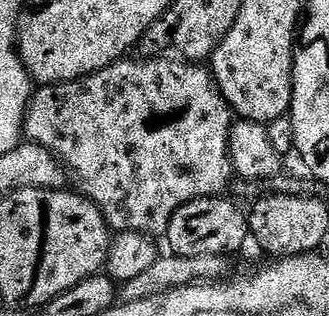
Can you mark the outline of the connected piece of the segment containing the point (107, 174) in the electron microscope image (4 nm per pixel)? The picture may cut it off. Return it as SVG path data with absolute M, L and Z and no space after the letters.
M130 59L117 60L115 64L100 70L96 74L73 80L67 84L51 84L39 87L32 96L33 139L41 148L48 149L69 171L70 168L74 171L74 176L78 179L79 186L82 187L79 188L81 195L102 211L102 217L107 222L112 222L114 236L128 234L129 232L140 232L142 235L151 238L162 238L166 235L172 214L176 214L176 210L180 210L180 206L184 206L193 200L203 200L206 196L221 197L225 193L222 191L229 186L230 179L235 179L234 166L230 157L232 109L222 96L222 91L219 90L209 67L199 66L197 63L187 62L185 59L182 59L183 61Z

